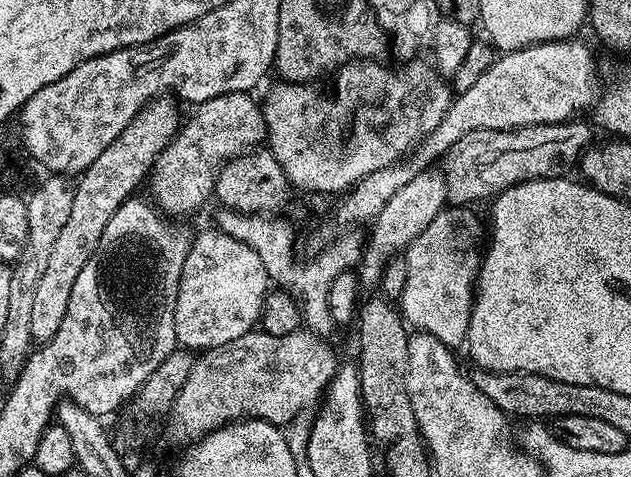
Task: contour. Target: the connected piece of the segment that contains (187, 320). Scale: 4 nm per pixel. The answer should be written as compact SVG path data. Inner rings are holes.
M220 229L196 232L187 253L187 261L183 261L179 293L175 301L175 337L178 344L194 353L200 353L211 347L227 345L235 341L235 337L243 337L243 333L258 326L261 309L265 306L265 296L270 290L271 280L267 269L263 269L263 261L259 261L259 253L255 253L251 245L223 233Z

